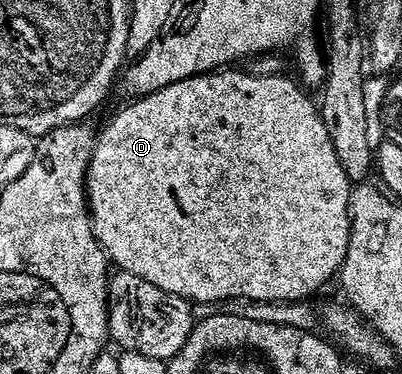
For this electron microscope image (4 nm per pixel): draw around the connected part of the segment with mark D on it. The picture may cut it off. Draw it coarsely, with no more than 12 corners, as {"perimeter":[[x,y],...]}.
{"perimeter":[[284,74],[134,98],[93,238],[193,303],[308,300],[351,180]]}

